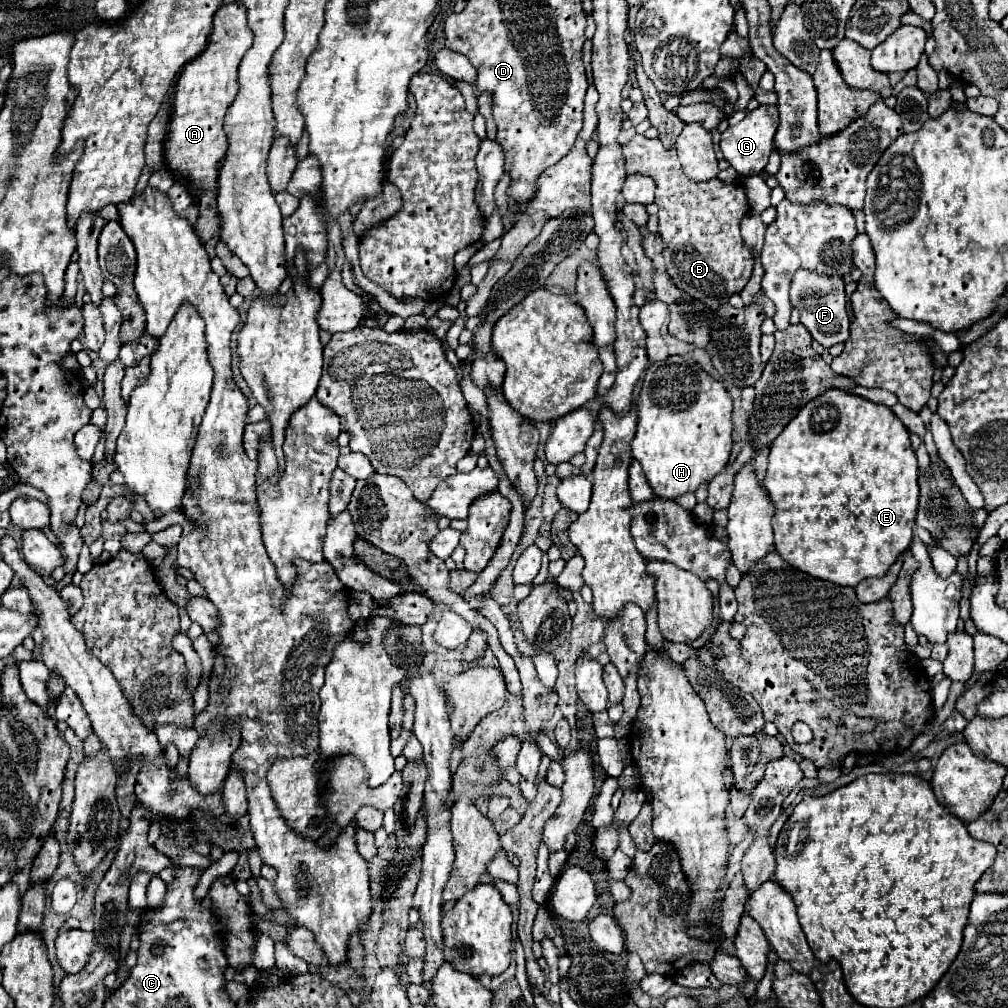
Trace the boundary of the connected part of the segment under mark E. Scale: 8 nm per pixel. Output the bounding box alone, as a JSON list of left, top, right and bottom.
[764,389,920,587]

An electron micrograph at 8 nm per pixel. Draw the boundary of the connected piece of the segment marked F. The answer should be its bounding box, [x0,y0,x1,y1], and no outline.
[790,271,850,349]

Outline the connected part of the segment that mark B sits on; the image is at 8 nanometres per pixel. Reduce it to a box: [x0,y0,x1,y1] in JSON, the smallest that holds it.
[622,135,754,307]

